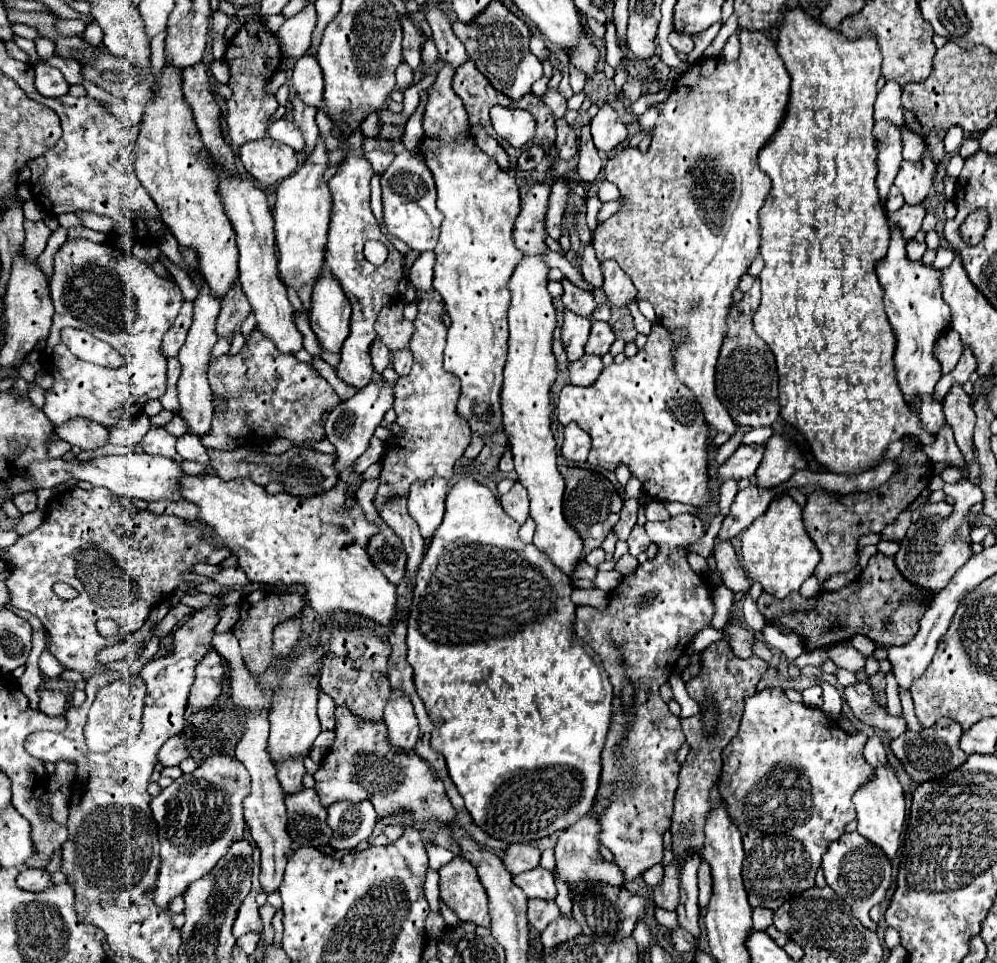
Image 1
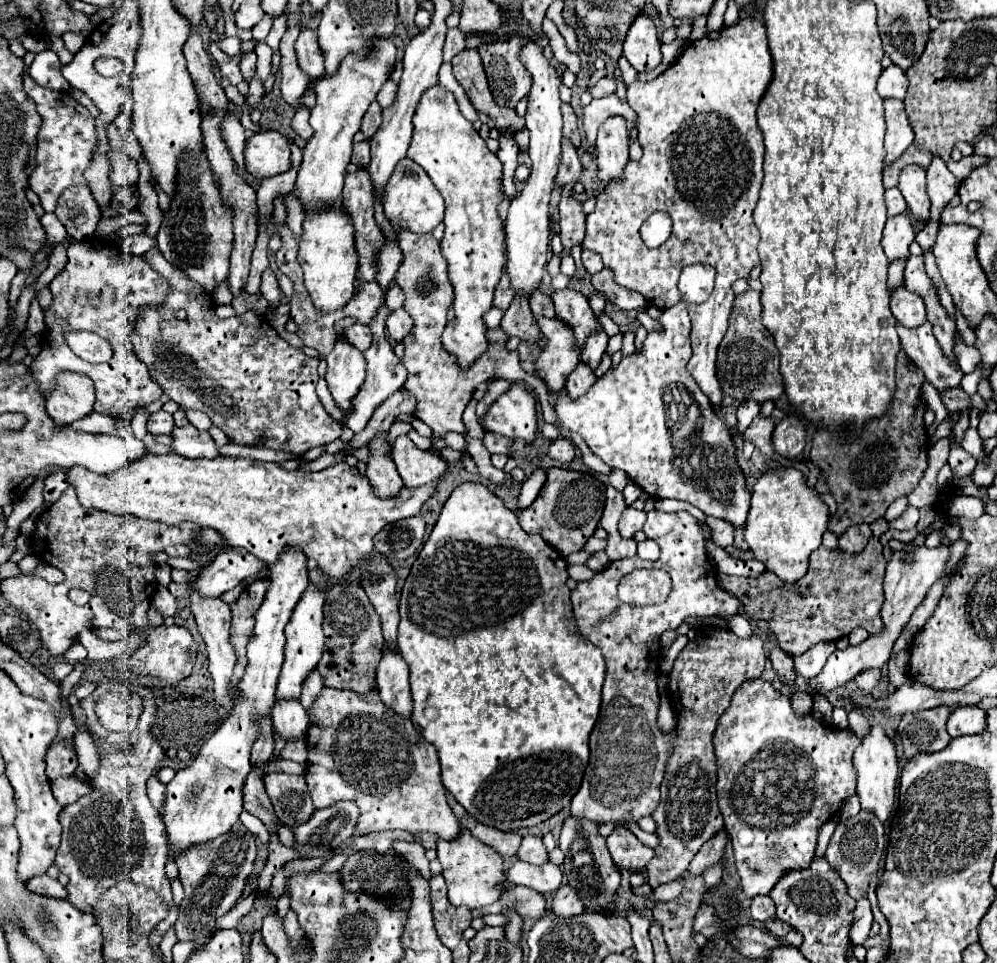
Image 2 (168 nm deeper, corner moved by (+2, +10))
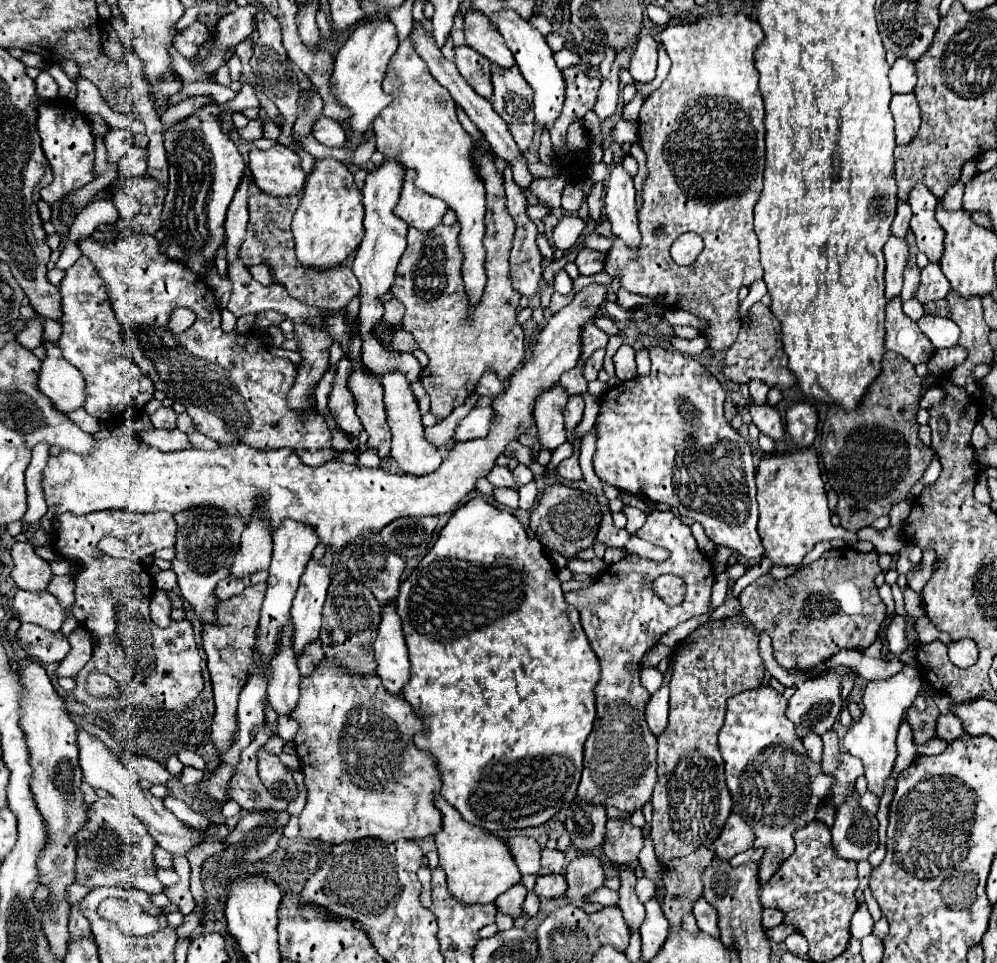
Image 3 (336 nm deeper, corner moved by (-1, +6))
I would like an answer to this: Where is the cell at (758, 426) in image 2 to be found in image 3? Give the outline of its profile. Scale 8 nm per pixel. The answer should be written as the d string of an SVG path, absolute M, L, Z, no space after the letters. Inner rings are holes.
M750 404L748 410L752 414L754 424L760 428L762 434L770 436L772 440L780 440L784 436L784 426L782 426L782 420L780 420L780 414L776 408L772 408L768 404L764 404L764 406Z

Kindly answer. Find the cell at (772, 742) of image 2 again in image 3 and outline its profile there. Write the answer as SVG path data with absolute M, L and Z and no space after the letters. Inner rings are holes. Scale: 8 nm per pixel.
M770 686L740 692L728 700L726 722L718 736L720 752L726 762L726 784L732 796L732 812L742 816L742 820L752 826L756 834L754 848L764 848L764 856L758 862L758 882L762 886L774 876L780 862L794 852L796 828L814 822L820 804L836 784L836 778L824 774L822 764L810 760L806 754L802 740L796 734L794 722L786 716L786 704L788 702L782 698L782 694L776 694Z

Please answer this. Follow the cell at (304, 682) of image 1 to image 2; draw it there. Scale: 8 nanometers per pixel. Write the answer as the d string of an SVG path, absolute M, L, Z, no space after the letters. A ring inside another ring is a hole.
M309 582L307 590L303 592L303 596L299 598L293 616L289 620L289 624L285 626L285 662L281 668L281 676L279 676L279 684L277 684L277 698L299 698L301 696L301 684L307 678L307 674L311 670L317 668L317 662L321 660L323 654L323 630L321 630L321 622L323 622L323 602L325 596L323 592Z

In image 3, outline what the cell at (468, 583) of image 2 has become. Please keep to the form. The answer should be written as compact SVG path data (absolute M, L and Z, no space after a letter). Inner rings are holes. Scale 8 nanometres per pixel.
M472 498L450 516L448 524L440 530L440 536L432 550L422 558L420 566L408 576L408 580L402 582L400 594L396 598L396 610L402 618L404 638L412 662L410 682L404 686L402 696L424 722L424 738L414 738L414 742L418 748L432 752L432 756L436 758L436 764L442 770L444 784L440 794L462 814L466 822L482 826L490 832L530 828L548 822L562 806L570 804L576 798L582 774L584 742L592 732L596 718L594 688L600 680L600 664L580 626L578 612L564 600L558 570L548 558L544 546L526 534L512 512L500 510L484 498Z

